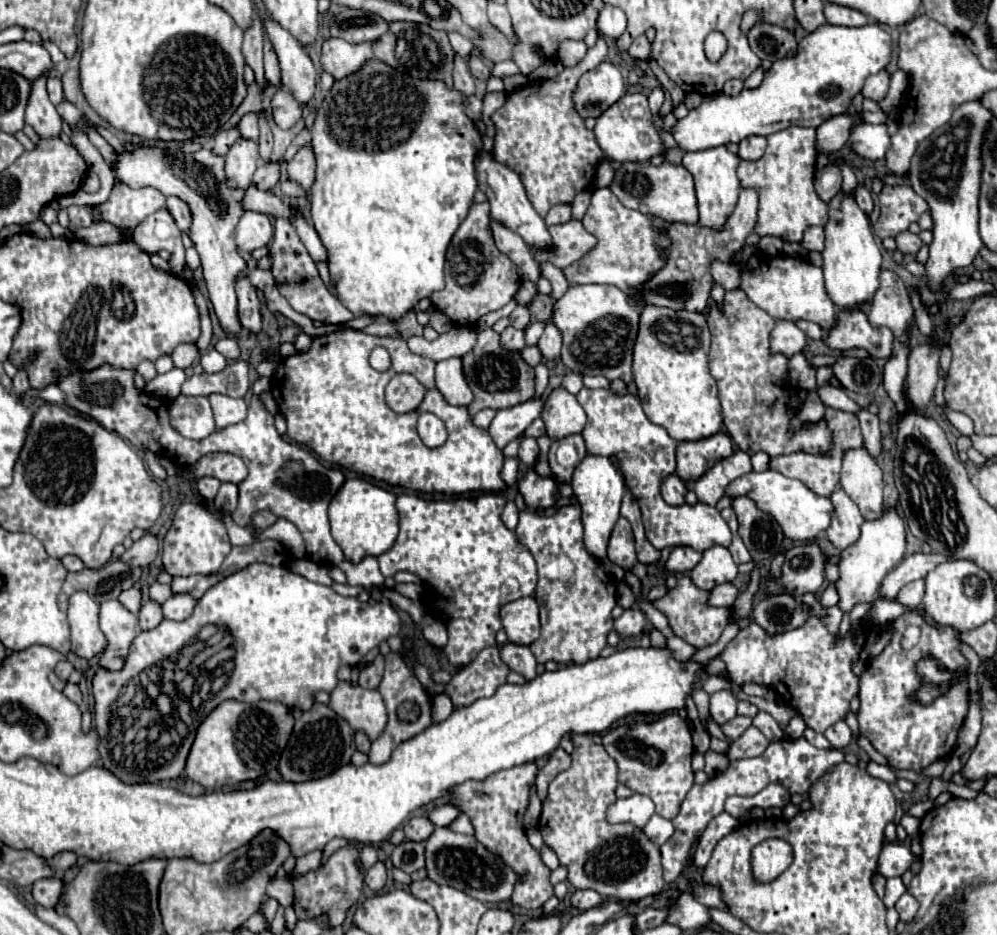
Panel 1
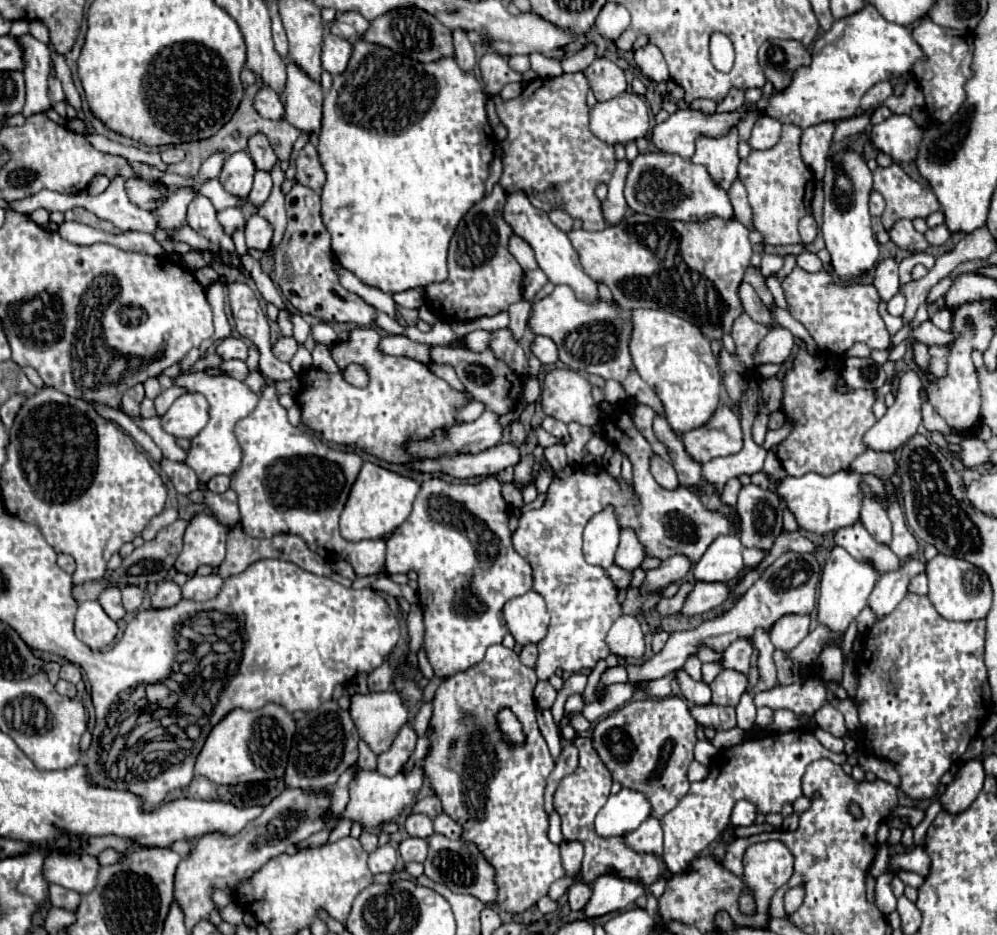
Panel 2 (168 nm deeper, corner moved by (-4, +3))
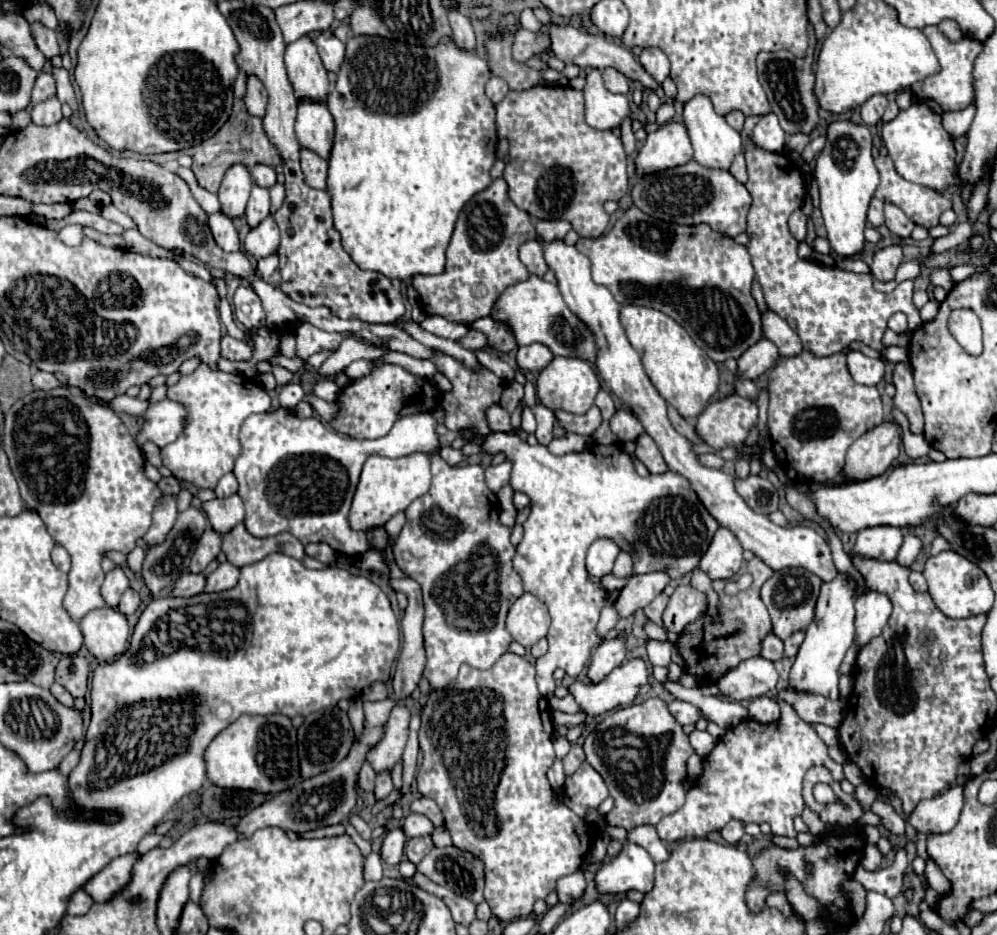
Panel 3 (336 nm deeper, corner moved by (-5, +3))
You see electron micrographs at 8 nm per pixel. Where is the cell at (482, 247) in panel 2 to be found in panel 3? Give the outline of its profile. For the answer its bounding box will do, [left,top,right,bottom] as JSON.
[412,177,536,323]

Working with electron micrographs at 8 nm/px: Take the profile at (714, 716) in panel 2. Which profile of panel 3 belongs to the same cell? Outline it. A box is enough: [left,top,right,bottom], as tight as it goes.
[668,699,700,725]

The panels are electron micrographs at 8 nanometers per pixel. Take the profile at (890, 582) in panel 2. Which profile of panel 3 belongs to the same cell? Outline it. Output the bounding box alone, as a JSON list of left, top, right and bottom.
[856,591,892,649]

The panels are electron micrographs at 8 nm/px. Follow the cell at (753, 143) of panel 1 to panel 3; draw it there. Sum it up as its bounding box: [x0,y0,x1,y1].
[752,113,786,153]

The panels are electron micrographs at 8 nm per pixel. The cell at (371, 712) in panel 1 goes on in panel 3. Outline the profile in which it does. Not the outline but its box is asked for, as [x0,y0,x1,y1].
[366,703,410,773]

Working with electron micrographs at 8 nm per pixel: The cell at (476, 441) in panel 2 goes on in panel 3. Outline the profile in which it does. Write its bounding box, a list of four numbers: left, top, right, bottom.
[234,407,466,555]

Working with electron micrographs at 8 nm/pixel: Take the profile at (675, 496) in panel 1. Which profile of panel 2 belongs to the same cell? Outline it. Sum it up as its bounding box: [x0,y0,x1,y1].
[651,455,679,489]

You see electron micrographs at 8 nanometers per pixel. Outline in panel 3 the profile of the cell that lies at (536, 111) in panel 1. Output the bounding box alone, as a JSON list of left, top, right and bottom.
[496,85,628,237]

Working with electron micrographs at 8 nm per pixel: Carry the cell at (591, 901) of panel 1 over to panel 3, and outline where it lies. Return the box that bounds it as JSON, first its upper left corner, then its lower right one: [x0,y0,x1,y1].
[556,871,584,903]

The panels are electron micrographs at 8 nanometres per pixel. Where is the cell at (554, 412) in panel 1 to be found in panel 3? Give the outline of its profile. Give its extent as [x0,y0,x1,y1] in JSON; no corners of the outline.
[536,357,598,413]

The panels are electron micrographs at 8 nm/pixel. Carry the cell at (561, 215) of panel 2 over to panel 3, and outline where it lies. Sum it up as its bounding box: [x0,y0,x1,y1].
[536,221,570,241]

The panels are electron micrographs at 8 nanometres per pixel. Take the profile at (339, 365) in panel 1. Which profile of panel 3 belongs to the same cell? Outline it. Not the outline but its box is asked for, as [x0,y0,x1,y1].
[330,365,438,439]

